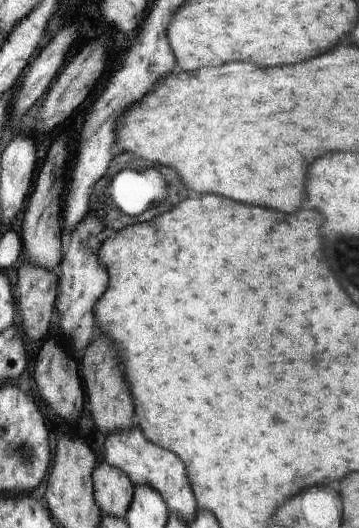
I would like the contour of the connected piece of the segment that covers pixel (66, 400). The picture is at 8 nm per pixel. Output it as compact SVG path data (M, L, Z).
M53 338L48 339L44 348L40 350L35 366L36 378L34 379L40 389L40 394L52 406L56 414L60 414L66 420L74 420L84 406L84 392L82 392L82 384L80 384L76 366L78 364L74 362L74 358L70 358Z

